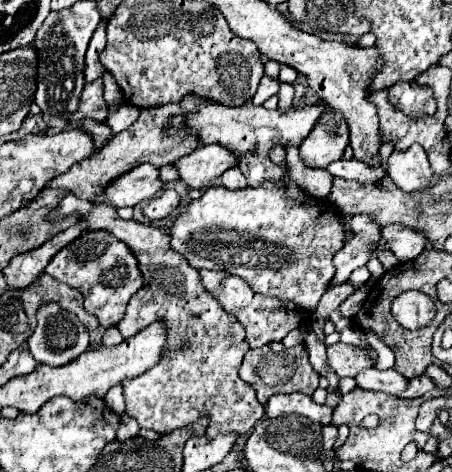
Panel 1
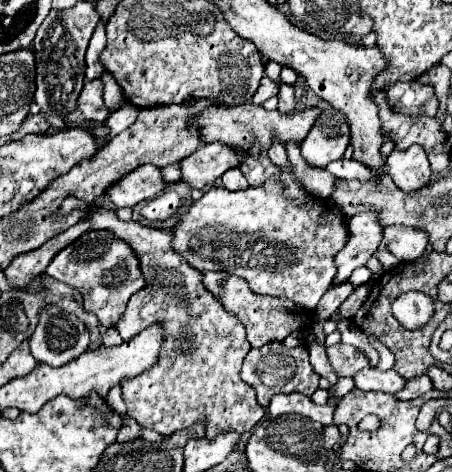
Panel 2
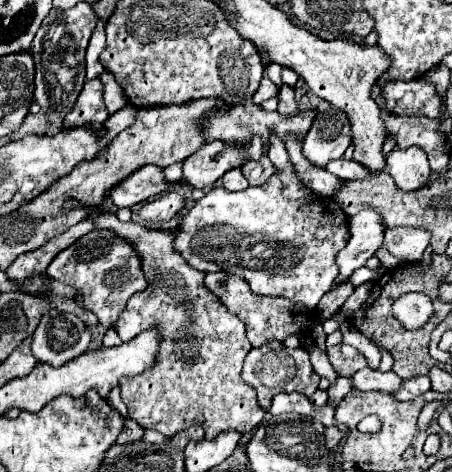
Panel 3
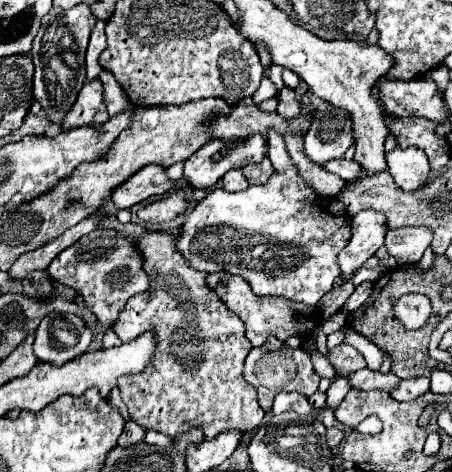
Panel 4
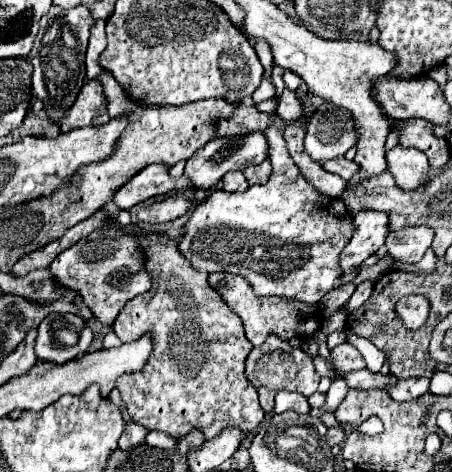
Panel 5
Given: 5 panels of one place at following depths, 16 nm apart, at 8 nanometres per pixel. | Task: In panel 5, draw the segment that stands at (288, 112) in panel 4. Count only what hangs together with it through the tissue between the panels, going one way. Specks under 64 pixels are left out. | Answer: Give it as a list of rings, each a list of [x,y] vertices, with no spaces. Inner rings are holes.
[[[284,88],[280,100],[278,100],[278,108],[276,108],[276,114],[282,116],[286,122],[292,122],[296,118],[302,116],[302,106],[300,102],[296,100],[296,94],[288,88]]]

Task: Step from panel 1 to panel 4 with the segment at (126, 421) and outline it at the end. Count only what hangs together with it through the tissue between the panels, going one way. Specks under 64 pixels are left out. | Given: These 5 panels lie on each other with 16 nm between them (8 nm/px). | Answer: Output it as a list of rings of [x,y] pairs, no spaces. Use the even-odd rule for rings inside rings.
[[[128,420],[128,428],[120,434],[120,438],[118,438],[119,446],[130,446],[130,444],[136,444],[136,442],[140,442],[142,438],[144,438],[144,428],[140,426],[140,424],[136,424],[134,420]]]

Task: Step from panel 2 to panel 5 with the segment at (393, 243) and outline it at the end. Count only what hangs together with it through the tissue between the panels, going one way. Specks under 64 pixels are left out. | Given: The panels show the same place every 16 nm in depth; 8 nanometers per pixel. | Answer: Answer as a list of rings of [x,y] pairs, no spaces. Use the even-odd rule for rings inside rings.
[[[416,226],[416,228],[400,228],[392,230],[386,236],[386,248],[392,258],[398,262],[408,262],[414,264],[422,260],[424,252],[430,248],[434,238],[434,232],[426,226]]]

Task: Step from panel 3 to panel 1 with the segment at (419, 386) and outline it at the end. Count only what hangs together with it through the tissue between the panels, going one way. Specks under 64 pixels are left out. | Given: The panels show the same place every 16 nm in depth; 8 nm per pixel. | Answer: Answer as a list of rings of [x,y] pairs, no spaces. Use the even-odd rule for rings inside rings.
[[[426,374],[416,376],[416,378],[412,378],[412,384],[408,386],[408,392],[404,392],[402,398],[418,398],[418,396],[424,396],[424,394],[430,392],[434,386],[436,386],[436,384],[434,384],[434,380],[432,380],[430,376],[426,376]]]

